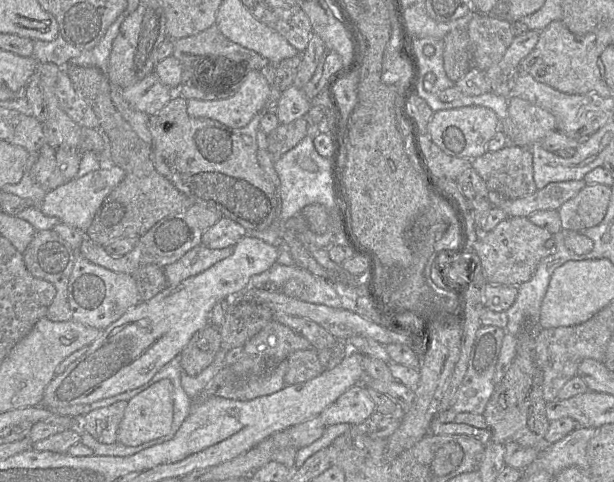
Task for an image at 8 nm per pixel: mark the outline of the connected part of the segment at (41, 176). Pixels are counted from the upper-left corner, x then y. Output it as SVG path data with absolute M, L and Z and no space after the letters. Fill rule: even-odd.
M38 63L37 72L44 98L48 106L48 117L43 124L44 142L38 151L38 159L31 169L33 180L46 192L56 189L76 178L82 155L86 151L101 153L104 141L100 128L88 128L73 121L61 108L57 95L56 83L63 67L54 63Z

